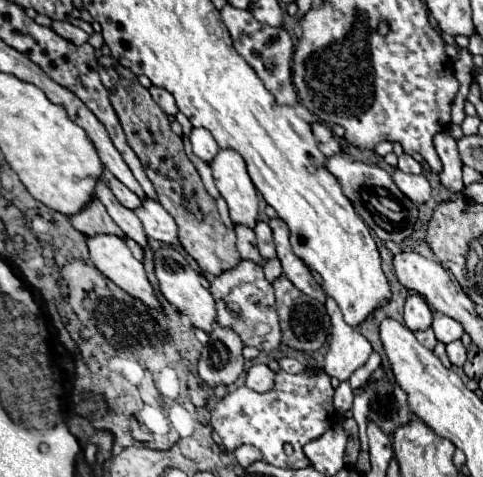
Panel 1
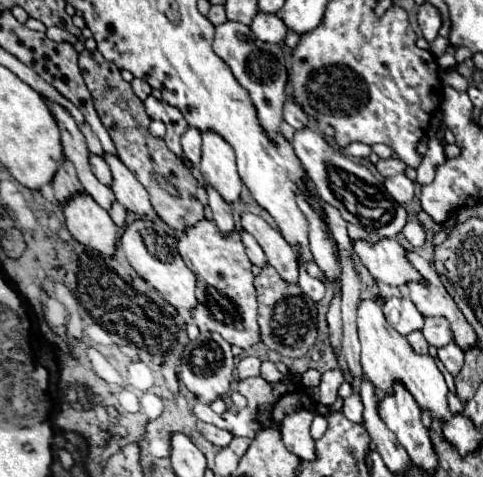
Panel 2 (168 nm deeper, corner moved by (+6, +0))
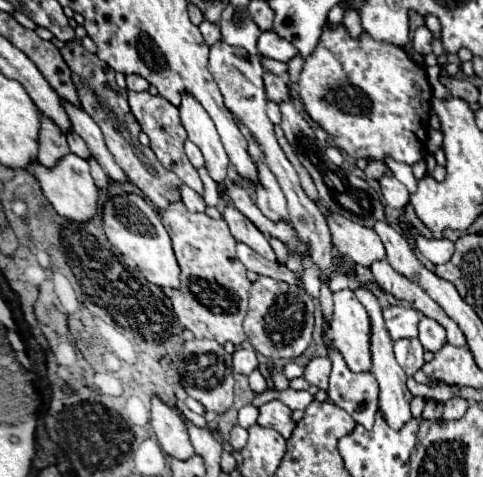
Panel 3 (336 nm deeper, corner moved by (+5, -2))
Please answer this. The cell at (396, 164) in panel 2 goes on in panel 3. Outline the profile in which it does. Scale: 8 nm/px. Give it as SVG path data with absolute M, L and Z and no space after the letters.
M370 161L370 165L366 167L364 173L366 173L368 177L372 177L372 179L380 179L386 171L388 171L388 167L386 167L384 161Z

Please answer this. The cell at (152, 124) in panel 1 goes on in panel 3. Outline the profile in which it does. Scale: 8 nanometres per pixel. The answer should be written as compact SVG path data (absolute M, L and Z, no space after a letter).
M68 41L66 47L62 49L62 57L66 59L68 67L72 69L72 79L74 79L74 85L78 89L78 95L80 95L80 101L82 101L82 107L84 111L96 121L96 125L102 129L104 133L104 139L106 139L106 145L110 149L110 153L114 155L116 163L124 169L124 173L130 177L130 181L144 193L144 197L148 197L156 209L168 209L172 203L180 201L182 195L180 195L180 187L182 187L182 181L170 173L160 161L158 157L154 155L154 151L150 147L144 147L140 145L138 141L138 135L140 135L140 125L138 121L134 119L132 111L130 111L130 105L128 105L128 91L120 89L116 85L116 79L114 79L114 71L102 63L96 55L88 53L78 41Z

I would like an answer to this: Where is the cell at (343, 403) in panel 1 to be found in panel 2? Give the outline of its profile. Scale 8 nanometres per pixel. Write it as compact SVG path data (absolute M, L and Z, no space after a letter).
M329 369L321 373L321 383L319 383L319 403L323 405L333 405L337 399L337 389L343 383L343 373L339 369Z

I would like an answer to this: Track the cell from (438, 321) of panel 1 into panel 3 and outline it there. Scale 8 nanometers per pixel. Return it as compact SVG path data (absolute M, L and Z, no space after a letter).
M422 315L418 329L420 329L420 343L426 351L436 353L446 343L446 329L438 321Z

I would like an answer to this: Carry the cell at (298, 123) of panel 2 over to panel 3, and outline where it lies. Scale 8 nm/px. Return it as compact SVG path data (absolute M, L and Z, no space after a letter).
M266 73L266 95L270 101L274 101L276 105L290 101L290 89L286 85L286 81L274 73Z

